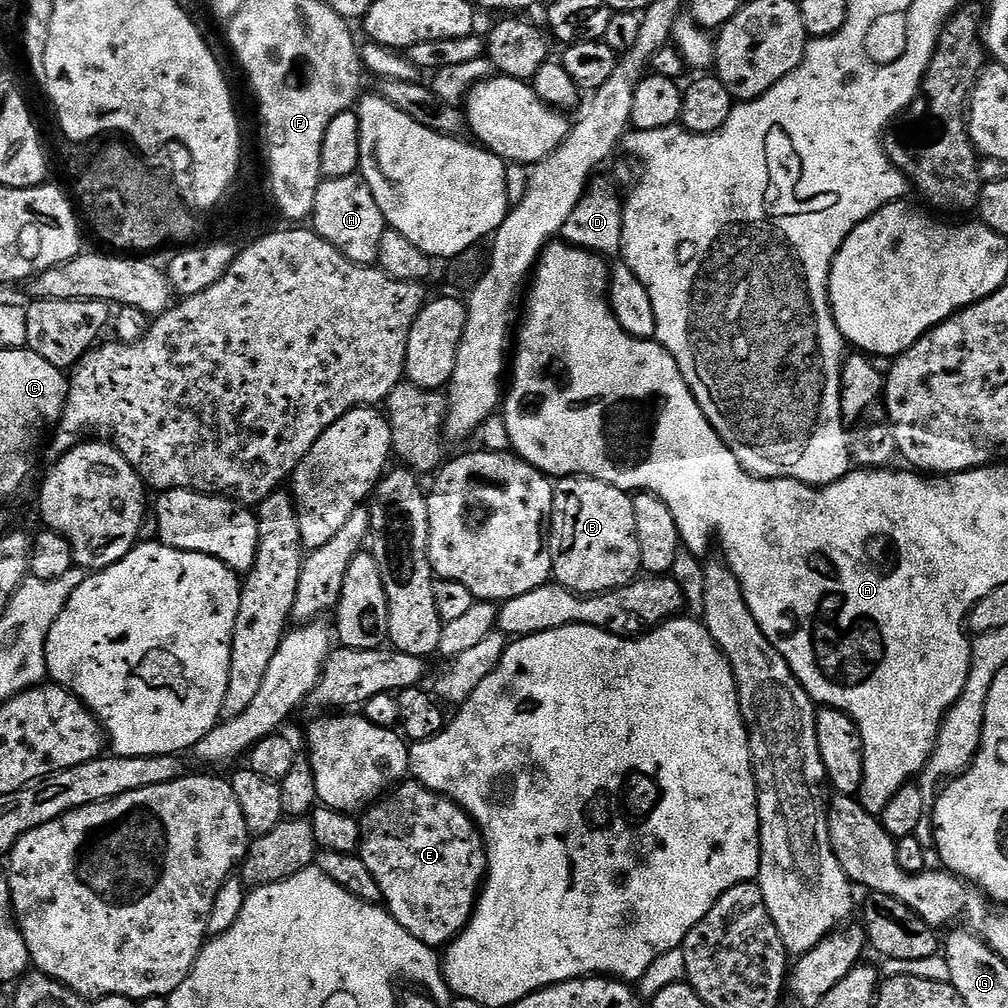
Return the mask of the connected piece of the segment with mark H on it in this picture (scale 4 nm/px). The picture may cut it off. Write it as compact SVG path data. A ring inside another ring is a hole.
M359 175L325 179L316 191L310 224L323 240L355 264L376 264L386 225L378 202L374 202L374 194Z

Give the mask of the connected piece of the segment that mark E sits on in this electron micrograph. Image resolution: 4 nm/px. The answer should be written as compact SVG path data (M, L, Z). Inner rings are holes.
M415 782L401 783L395 790L389 791L383 798L375 801L363 813L360 820L360 847L358 854L362 858L362 862L366 862L366 867L369 868L370 874L374 874L374 882L378 882L378 886L382 890L382 894L384 895L383 903L387 907L388 913L403 928L410 930L410 934L414 934L414 938L418 938L418 942L426 942L431 948L437 950L451 944L459 936L460 932L463 931L465 926L468 925L473 912L476 910L476 901L480 895L484 878L488 875L488 851L484 849L484 837L480 835L480 829L465 814L464 809L454 803L449 796L439 796L438 793L431 792L425 784Z

